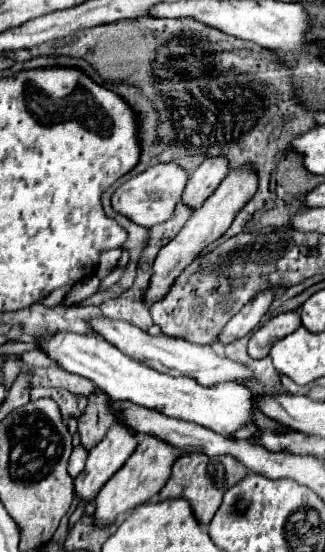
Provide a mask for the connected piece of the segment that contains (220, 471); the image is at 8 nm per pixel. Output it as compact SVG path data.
M186 453L182 457L178 457L172 465L172 477L168 479L168 483L164 485L164 489L160 491L160 499L170 499L170 497L182 497L186 501L190 501L196 519L200 521L200 525L208 525L210 519L214 517L214 513L218 511L224 493L236 483L240 481L244 475L248 473L248 469L244 465L240 465L238 459L234 459L232 455L218 455L218 457L204 457L204 453Z

